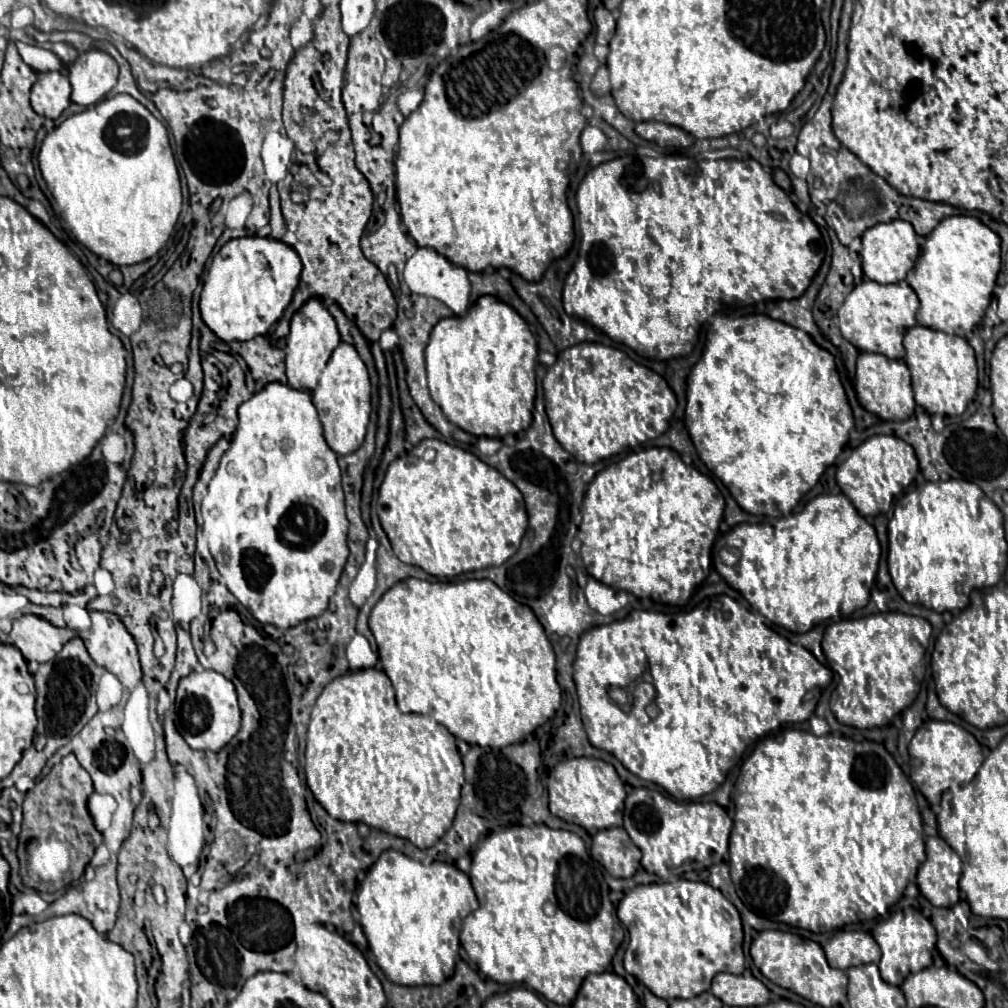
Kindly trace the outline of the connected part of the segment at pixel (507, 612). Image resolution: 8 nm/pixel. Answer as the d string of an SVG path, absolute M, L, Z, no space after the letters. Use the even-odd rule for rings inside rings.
M407 578L381 596L371 610L369 628L377 640L381 668L395 686L399 710L429 716L469 744L503 748L521 742L561 704L555 652L543 626L529 606L515 602L491 580L427 582Z

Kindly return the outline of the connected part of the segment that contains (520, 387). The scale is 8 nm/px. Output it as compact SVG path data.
M479 296L465 316L443 318L431 330L425 348L425 366L429 392L433 402L443 410L449 422L475 436L503 438L505 434L517 434L525 430L533 420L535 402L535 364L537 364L537 340L529 325L515 308L501 302L497 296Z

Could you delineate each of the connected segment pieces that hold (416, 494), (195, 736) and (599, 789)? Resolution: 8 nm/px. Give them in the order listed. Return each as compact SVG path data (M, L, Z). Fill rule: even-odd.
M435 438L423 440L413 452L389 464L379 488L377 514L395 556L437 578L501 566L519 550L527 530L519 488L475 454ZM427 448L437 450L433 462L421 458Z
M215 670L191 672L179 680L177 688L177 728L195 750L221 750L241 728L241 708L231 680Z
M567 758L561 760L547 778L549 810L551 814L583 826L585 830L605 830L623 824L623 800L625 784L617 776L615 768L599 758Z

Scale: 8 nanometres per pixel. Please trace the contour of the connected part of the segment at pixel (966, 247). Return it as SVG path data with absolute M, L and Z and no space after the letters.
M949 216L941 220L941 224L937 224L937 228L925 238L917 266L907 276L907 284L915 290L921 302L917 312L917 322L933 330L965 336L983 318L991 302L999 270L1001 270L1001 240L989 226L985 226L975 216Z

